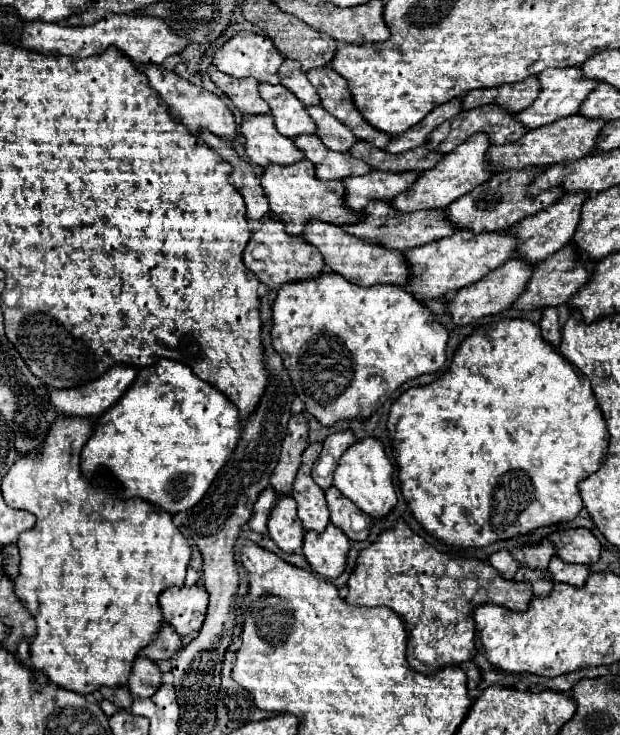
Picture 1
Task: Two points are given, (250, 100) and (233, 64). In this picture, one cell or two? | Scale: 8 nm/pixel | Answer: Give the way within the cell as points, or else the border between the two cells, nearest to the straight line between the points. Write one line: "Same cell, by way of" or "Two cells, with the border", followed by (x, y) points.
Two cells, with the border (213, 64), (223, 74), (228, 74), (235, 78), (251, 77), (260, 83)

